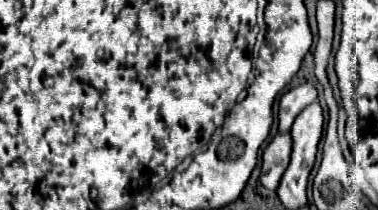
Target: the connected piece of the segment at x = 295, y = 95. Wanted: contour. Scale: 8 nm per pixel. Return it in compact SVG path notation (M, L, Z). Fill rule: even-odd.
M300 84L292 90L288 90L280 100L280 132L288 132L294 124L294 118L316 100L316 88L312 84Z

